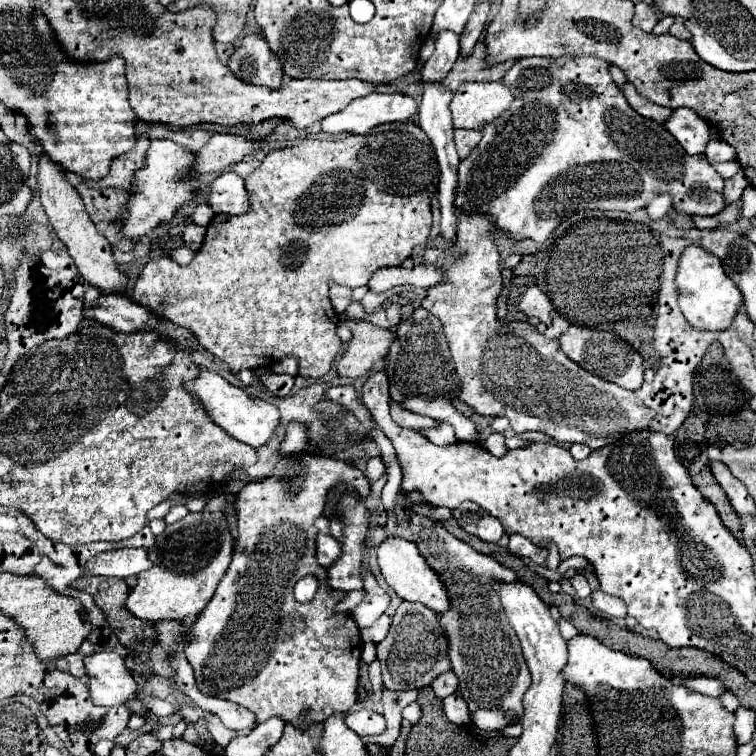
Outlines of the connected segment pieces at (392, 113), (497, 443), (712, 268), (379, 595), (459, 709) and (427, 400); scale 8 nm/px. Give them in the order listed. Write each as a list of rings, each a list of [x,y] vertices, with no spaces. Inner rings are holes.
[[[370,93],[350,101],[342,111],[322,119],[322,131],[328,135],[360,133],[392,121],[408,121],[416,113],[416,101],[408,95]]]
[[[492,433],[486,441],[484,441],[484,447],[492,453],[492,455],[496,455],[496,457],[500,457],[500,455],[504,455],[506,453],[506,445],[504,445],[504,435],[502,433]]]
[[[686,247],[680,257],[676,287],[680,291],[680,309],[688,323],[700,331],[724,331],[732,325],[736,313],[742,307],[742,293],[736,283],[724,273],[720,259],[700,247]]]
[[[362,573],[364,575],[364,593],[366,593],[366,599],[354,607],[350,611],[350,615],[356,619],[358,627],[369,627],[383,615],[390,605],[390,595],[382,588],[372,573]]]
[[[454,693],[454,695],[444,699],[444,713],[446,713],[450,723],[456,723],[456,725],[468,725],[470,723],[468,707],[466,707],[460,693]]]
[[[422,307],[412,313],[412,319],[400,321],[396,327],[396,339],[388,351],[386,361],[386,375],[390,379],[390,397],[392,401],[400,403],[402,407],[428,415],[436,421],[448,421],[456,429],[456,439],[458,441],[482,441],[476,425],[464,417],[454,405],[452,399],[460,395],[460,377],[456,373],[456,367],[450,357],[450,349],[442,331],[442,323],[426,313]]]

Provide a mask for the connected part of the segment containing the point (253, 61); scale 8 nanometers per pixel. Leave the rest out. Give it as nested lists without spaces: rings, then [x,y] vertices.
[[[260,33],[246,35],[240,41],[240,47],[234,49],[230,61],[230,71],[246,83],[266,85],[276,89],[282,83],[282,63],[272,55],[268,43]]]

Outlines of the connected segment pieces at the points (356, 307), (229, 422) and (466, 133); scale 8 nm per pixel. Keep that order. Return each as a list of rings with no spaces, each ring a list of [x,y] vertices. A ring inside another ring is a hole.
[[[350,303],[348,309],[344,313],[338,315],[340,321],[346,321],[346,319],[356,319],[356,321],[362,321],[364,319],[364,309],[360,303]]]
[[[200,367],[200,377],[198,379],[186,383],[186,389],[196,395],[200,405],[214,419],[214,423],[218,423],[236,441],[242,441],[242,443],[246,443],[254,449],[266,445],[268,439],[272,437],[272,433],[280,425],[280,411],[272,403],[266,403],[262,399],[256,399],[256,397],[248,395],[244,389],[240,389],[236,385],[230,385],[226,379],[222,379],[220,375],[216,375],[214,371],[208,371],[204,367]]]
[[[454,129],[454,143],[456,143],[456,151],[458,151],[458,157],[464,159],[474,147],[476,143],[480,141],[480,131],[472,131],[472,129]]]

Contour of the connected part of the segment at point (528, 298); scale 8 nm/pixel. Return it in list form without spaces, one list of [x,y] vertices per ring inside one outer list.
[[[528,287],[516,301],[518,309],[526,315],[526,317],[538,317],[546,327],[552,325],[554,319],[554,307],[550,303],[550,299],[538,289],[538,287]]]

